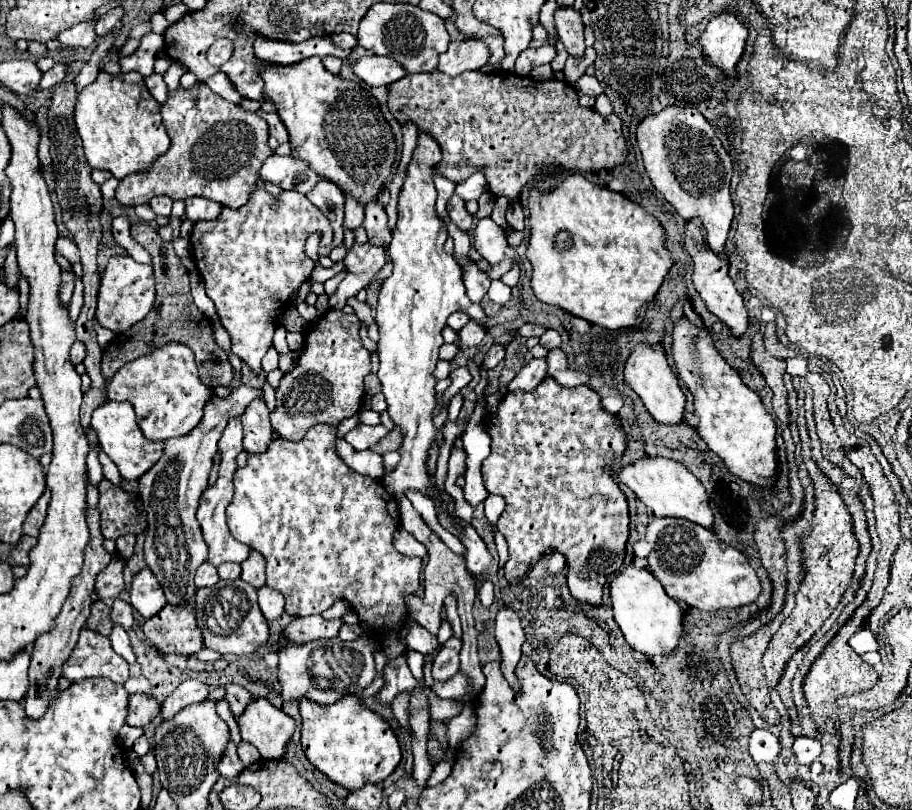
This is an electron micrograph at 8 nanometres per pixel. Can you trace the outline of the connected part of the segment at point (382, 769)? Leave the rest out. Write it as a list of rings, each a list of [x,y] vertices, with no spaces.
[[[356,694],[340,698],[340,702],[322,706],[312,700],[300,700],[302,714],[302,748],[308,760],[330,780],[350,792],[364,784],[382,784],[400,764],[402,752],[398,738],[388,722],[366,708]]]

